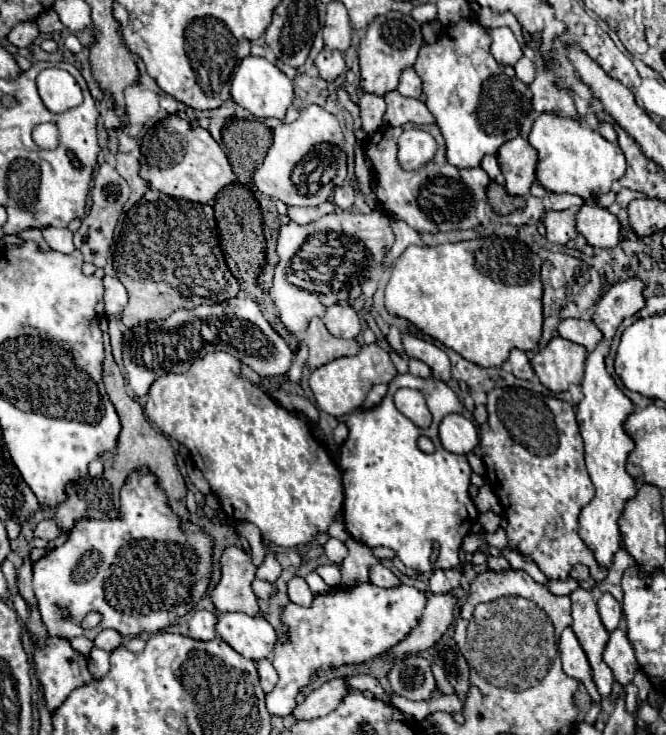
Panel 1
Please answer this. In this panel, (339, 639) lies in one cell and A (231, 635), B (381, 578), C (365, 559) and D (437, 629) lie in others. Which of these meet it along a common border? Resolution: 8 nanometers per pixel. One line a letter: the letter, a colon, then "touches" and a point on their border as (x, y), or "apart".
A: touches (273, 649)
B: touches (384, 587)
C: touches (354, 586)
D: touches (413, 629)

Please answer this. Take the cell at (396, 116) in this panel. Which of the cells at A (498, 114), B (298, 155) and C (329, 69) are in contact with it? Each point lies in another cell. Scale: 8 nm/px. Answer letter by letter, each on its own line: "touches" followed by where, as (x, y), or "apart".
A: touches (430, 111)
B: apart
C: apart

